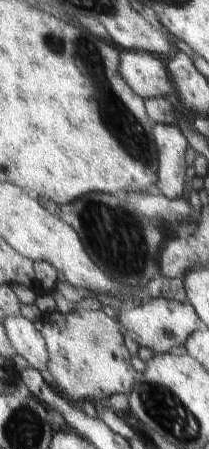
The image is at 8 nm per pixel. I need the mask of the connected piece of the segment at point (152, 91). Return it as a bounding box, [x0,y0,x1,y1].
[120,50,175,99]

